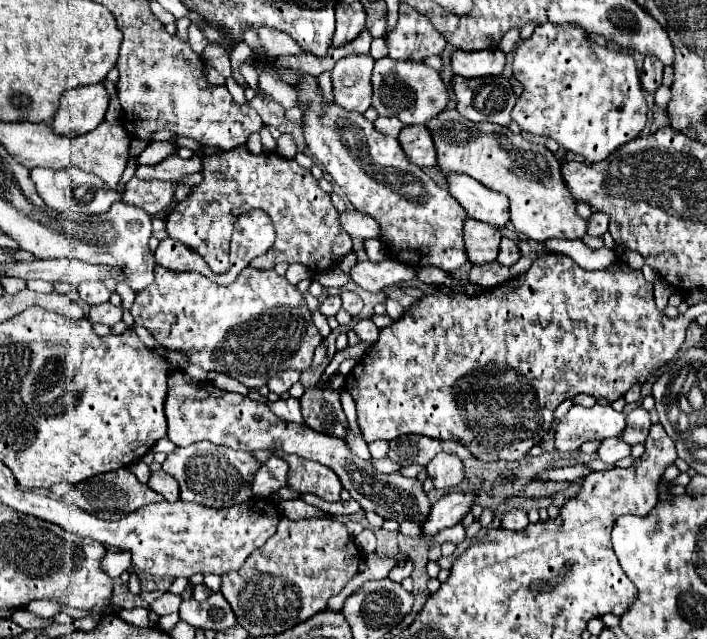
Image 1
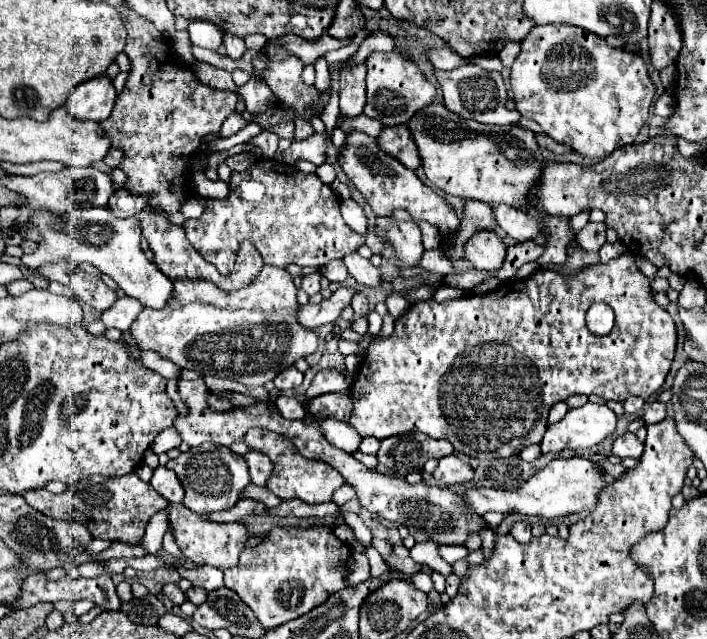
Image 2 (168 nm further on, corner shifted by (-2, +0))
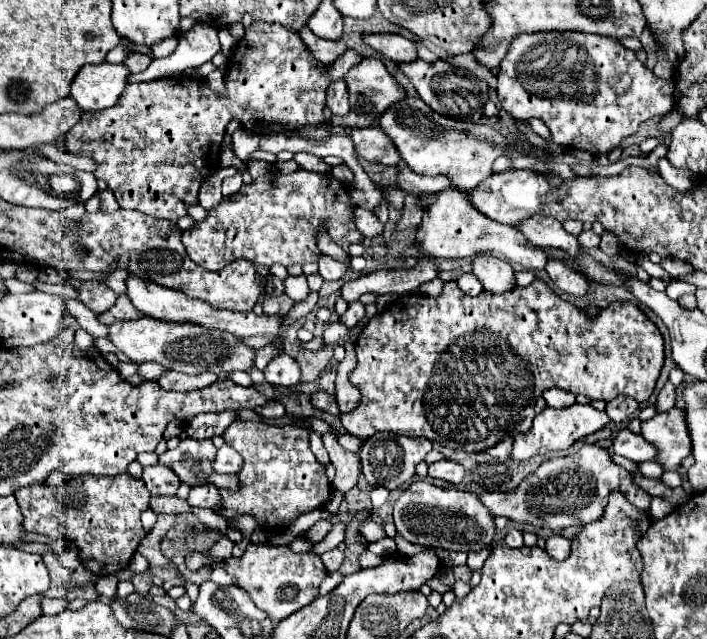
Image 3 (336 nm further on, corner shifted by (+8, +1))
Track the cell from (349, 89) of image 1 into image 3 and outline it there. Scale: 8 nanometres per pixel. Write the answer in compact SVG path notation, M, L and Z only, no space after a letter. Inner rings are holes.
M340 79L340 81L334 81L328 91L326 91L326 105L330 107L330 111L334 115L346 115L350 111L350 105L348 105L348 93L346 93L346 83Z

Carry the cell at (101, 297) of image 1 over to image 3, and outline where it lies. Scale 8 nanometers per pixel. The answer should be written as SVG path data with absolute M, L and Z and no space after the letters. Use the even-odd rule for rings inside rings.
M68 275L68 281L80 293L80 301L94 313L104 313L104 311L108 311L116 303L118 295L104 283L82 281L82 279L74 279L72 275Z

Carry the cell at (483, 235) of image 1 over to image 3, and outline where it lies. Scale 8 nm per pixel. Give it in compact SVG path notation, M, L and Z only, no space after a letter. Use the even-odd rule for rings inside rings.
M478 253L472 261L472 273L478 277L478 281L484 285L490 293L504 293L514 289L514 269L506 259Z

